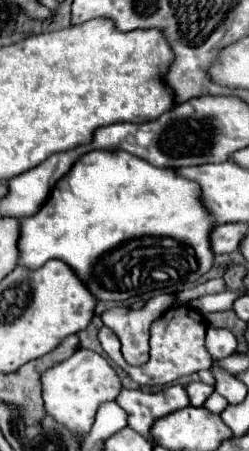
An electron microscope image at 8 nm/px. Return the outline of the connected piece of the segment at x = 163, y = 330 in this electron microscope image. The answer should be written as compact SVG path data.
M174 305L174 307L166 309L166 313L160 315L150 325L150 359L148 359L148 363L144 363L140 367L132 367L124 361L124 357L120 353L120 339L116 337L116 333L112 329L100 327L98 341L100 341L102 349L108 353L108 357L118 367L122 367L136 383L140 383L140 385L168 385L168 383L180 379L182 375L198 373L206 367L210 369L212 357L208 355L205 347L207 327L205 318L198 311L190 309L188 305Z

